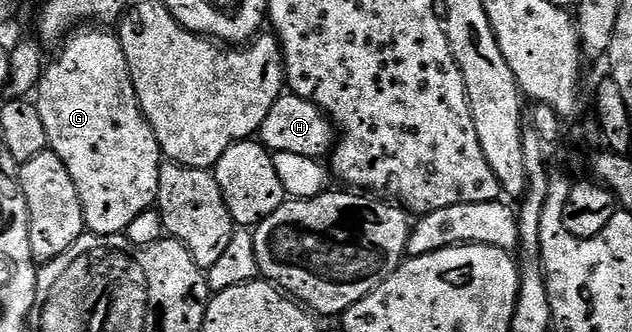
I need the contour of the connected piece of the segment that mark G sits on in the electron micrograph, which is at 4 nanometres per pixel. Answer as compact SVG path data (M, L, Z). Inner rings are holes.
M89 25L70 34L61 49L57 60L54 63L52 60L44 68L35 92L39 117L43 117L43 126L47 128L48 150L56 153L59 161L67 165L67 173L71 173L71 181L75 181L75 189L79 189L86 228L94 235L128 232L131 221L157 202L163 162L161 146L157 144L155 133L139 105L129 62L121 48L121 40L114 32L112 35L109 29Z

